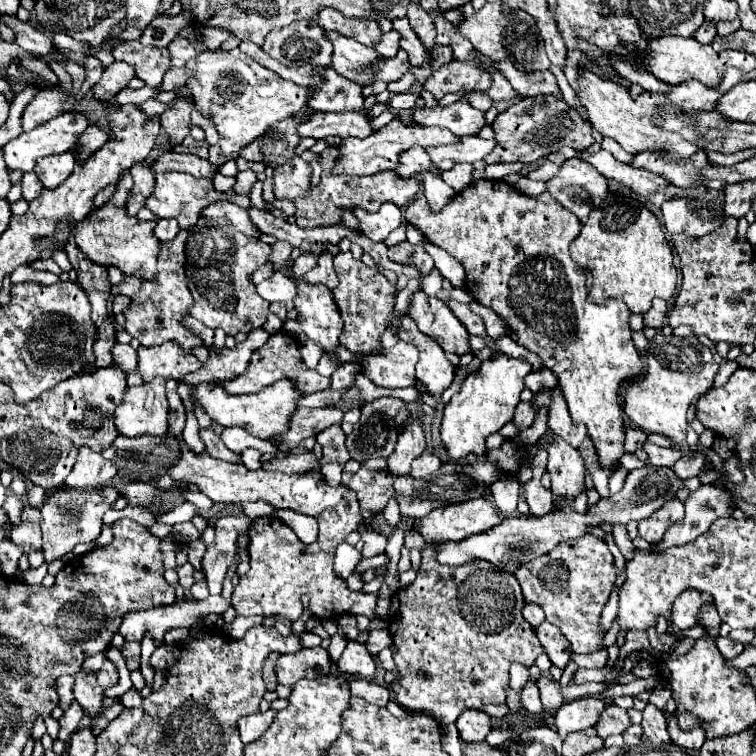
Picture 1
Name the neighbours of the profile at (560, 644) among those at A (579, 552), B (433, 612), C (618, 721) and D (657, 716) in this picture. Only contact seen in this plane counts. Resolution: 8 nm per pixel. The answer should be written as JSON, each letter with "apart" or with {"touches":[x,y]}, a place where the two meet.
{"A":{"touches":[561,633]},"B":{"touches":[538,640]},"C":"apart","D":"apart"}

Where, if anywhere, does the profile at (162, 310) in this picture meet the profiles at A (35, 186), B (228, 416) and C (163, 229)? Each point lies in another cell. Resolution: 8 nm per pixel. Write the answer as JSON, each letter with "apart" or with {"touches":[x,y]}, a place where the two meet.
{"A":"apart","B":"apart","C":{"touches":[172,238]}}

